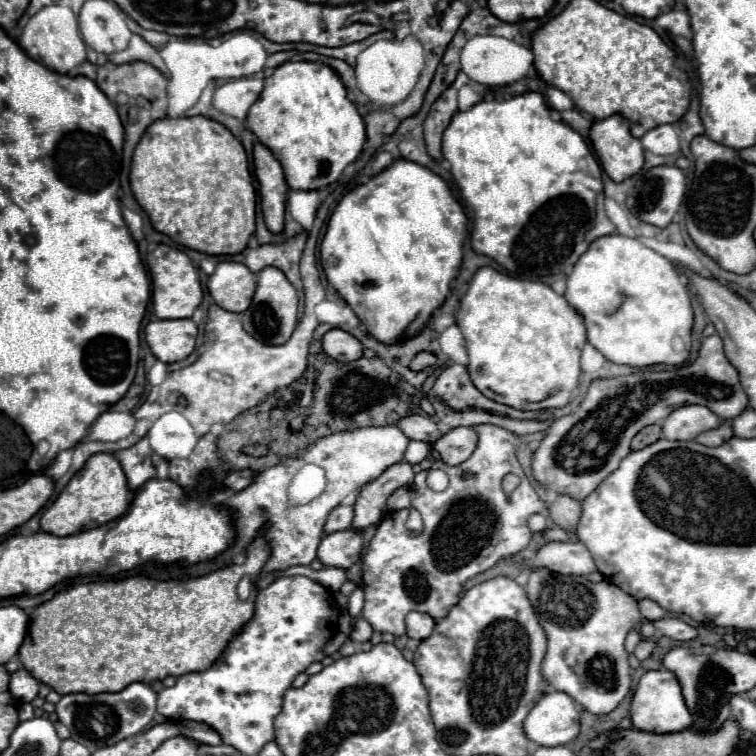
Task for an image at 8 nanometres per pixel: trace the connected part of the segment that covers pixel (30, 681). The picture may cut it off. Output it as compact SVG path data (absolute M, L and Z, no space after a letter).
M18 669L10 675L10 693L18 703L30 703L36 699L38 687L40 683L26 669Z

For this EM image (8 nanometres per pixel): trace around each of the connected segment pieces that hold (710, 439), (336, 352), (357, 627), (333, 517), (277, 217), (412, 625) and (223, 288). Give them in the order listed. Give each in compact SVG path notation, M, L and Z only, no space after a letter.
M724 421L718 429L710 429L710 431L706 431L706 433L700 433L694 441L702 443L702 445L706 445L706 447L718 447L718 445L726 443L730 437L734 437L734 435L732 435L732 427L730 427L728 421Z
M330 329L322 337L322 349L328 357L342 361L342 363L350 363L362 357L360 341L342 329Z
M358 617L358 619L354 621L350 639L352 639L354 643L364 643L364 641L368 641L370 637L372 637L372 627L370 627L370 623L364 621L362 617Z
M340 505L328 515L328 521L324 525L324 533L348 529L352 525L352 519L354 519L354 507L352 505Z
M260 143L254 145L254 171L260 183L260 201L262 201L262 213L264 213L266 227L272 233L282 233L286 197L290 189L286 185L282 165Z
M412 611L406 617L406 633L408 633L408 637L418 639L418 641L428 639L432 635L432 631L434 631L434 625L436 625L436 621L426 613Z
M224 261L210 275L208 291L216 305L232 313L244 313L250 307L256 289L256 275L242 263Z

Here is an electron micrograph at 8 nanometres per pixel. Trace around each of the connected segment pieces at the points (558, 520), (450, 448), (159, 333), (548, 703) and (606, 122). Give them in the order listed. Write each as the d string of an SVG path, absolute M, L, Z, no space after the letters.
M560 495L556 499L556 503L552 503L548 507L548 517L552 519L552 523L560 529L566 531L568 535L568 541L578 541L578 535L576 535L576 527L578 527L578 521L580 521L580 515L582 515L582 507L578 501L574 501L572 497L566 497L566 495Z
M456 427L446 435L442 435L432 445L432 449L446 465L460 465L472 455L472 451L476 449L476 441L478 437L472 427Z
M192 319L152 321L144 329L144 337L150 345L150 351L162 363L186 359L194 351L196 333L196 323Z
M548 693L528 713L524 733L542 747L558 747L572 743L580 731L578 705L566 693Z
M622 115L596 121L590 129L590 141L602 169L616 183L630 179L644 165L642 143L630 135L630 123Z

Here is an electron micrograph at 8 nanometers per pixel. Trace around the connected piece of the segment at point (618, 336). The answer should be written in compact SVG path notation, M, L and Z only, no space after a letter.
M624 235L596 239L576 261L564 297L584 317L588 343L612 363L678 367L690 357L694 313L688 289L676 267L638 239Z

